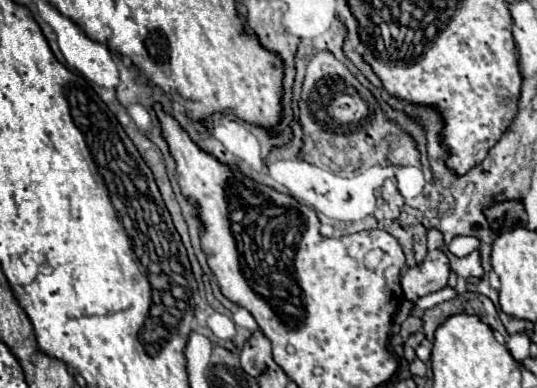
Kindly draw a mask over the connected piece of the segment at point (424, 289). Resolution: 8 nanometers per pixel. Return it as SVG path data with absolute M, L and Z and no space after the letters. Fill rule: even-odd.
M439 229L427 231L427 257L421 265L411 267L401 277L401 287L407 299L417 301L419 297L425 297L433 291L439 291L447 287L447 277L451 273L449 259L441 249L443 235Z

